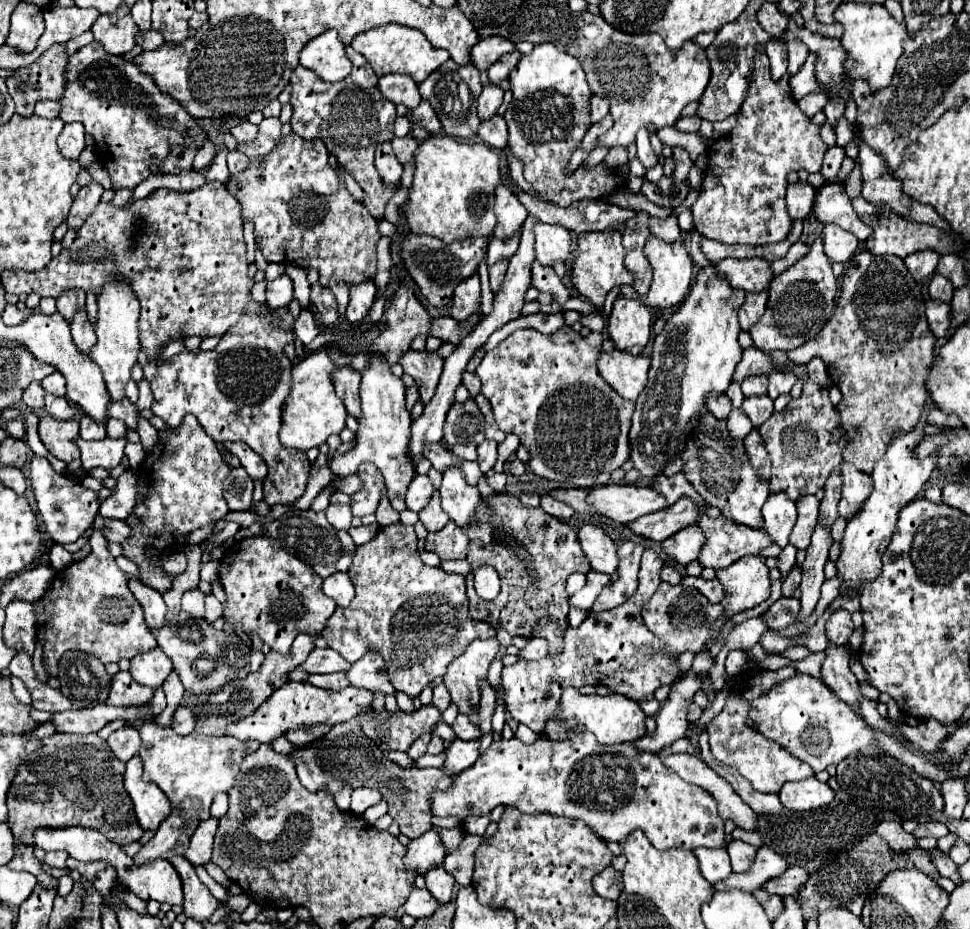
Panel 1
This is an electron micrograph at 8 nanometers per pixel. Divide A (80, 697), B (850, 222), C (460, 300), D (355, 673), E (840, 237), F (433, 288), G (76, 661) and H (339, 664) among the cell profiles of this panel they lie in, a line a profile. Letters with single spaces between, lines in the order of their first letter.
A G
B
C
D
E
F
H

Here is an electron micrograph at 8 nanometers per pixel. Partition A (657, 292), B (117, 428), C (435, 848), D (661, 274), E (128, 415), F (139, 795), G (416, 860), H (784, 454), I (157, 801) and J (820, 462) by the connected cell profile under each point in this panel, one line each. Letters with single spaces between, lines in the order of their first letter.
A D
B
C G
E
F I
H J

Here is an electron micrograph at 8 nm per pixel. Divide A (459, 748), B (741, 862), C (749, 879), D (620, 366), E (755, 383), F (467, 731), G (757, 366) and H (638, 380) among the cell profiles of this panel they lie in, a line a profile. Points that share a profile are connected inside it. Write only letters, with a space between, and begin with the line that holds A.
A
B
C
D H
E
F
G

